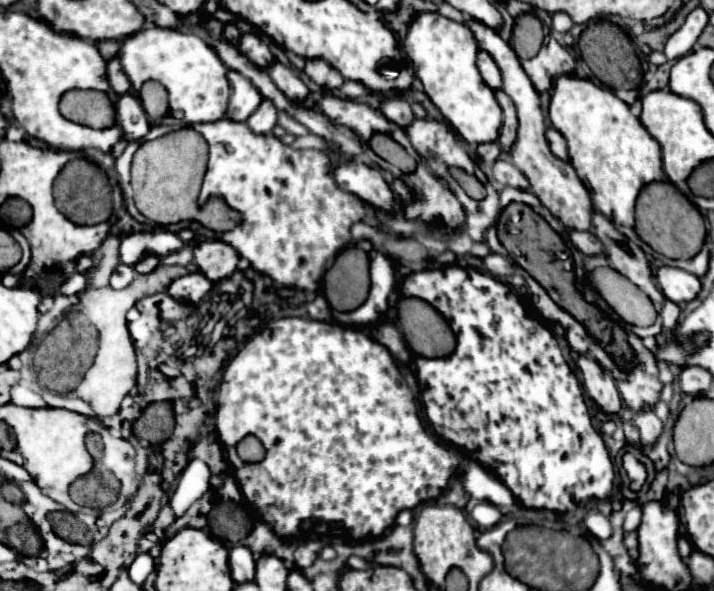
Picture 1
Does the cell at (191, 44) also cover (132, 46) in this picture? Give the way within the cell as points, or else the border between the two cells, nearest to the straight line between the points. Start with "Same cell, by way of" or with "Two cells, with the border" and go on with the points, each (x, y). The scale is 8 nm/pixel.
Same cell, by way of (162, 48)

